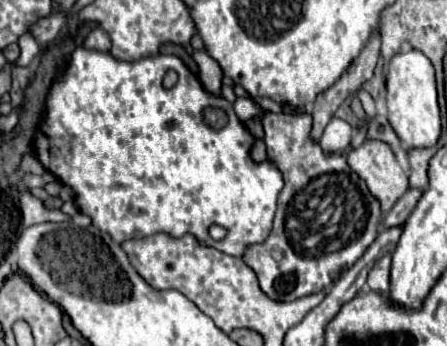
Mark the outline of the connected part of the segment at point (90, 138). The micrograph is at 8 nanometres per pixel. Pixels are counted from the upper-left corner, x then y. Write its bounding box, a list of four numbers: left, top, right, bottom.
[34,47,284,257]

